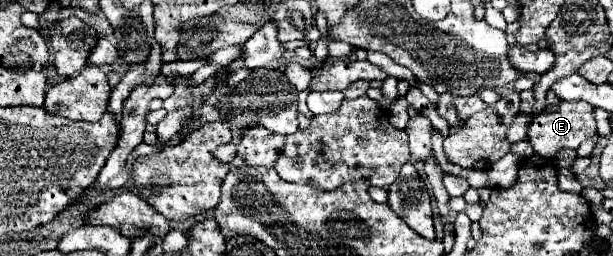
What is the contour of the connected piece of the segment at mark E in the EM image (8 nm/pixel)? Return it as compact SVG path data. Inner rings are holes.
M559 101L539 113L529 125L529 143L541 157L555 157L559 149L579 149L579 145L597 133L595 107L587 101Z

